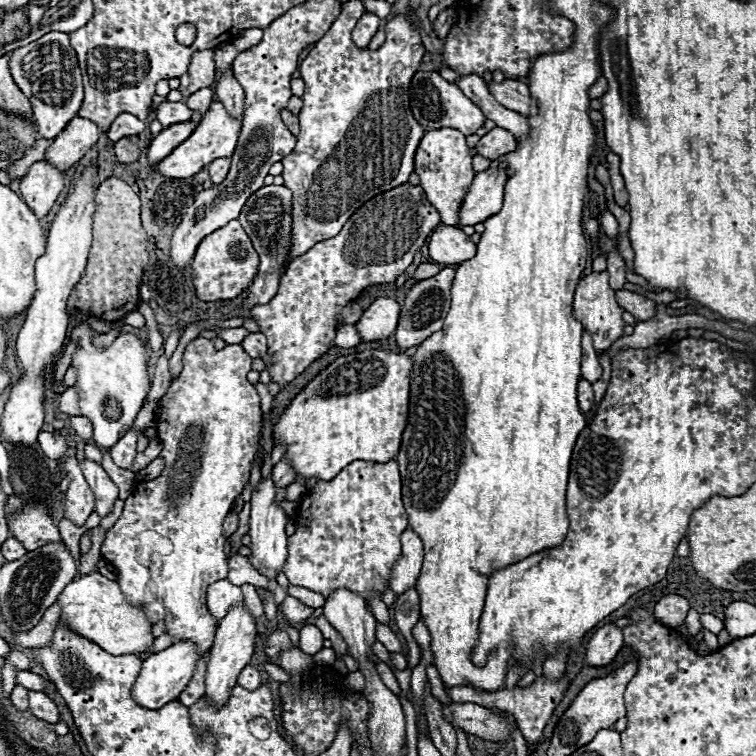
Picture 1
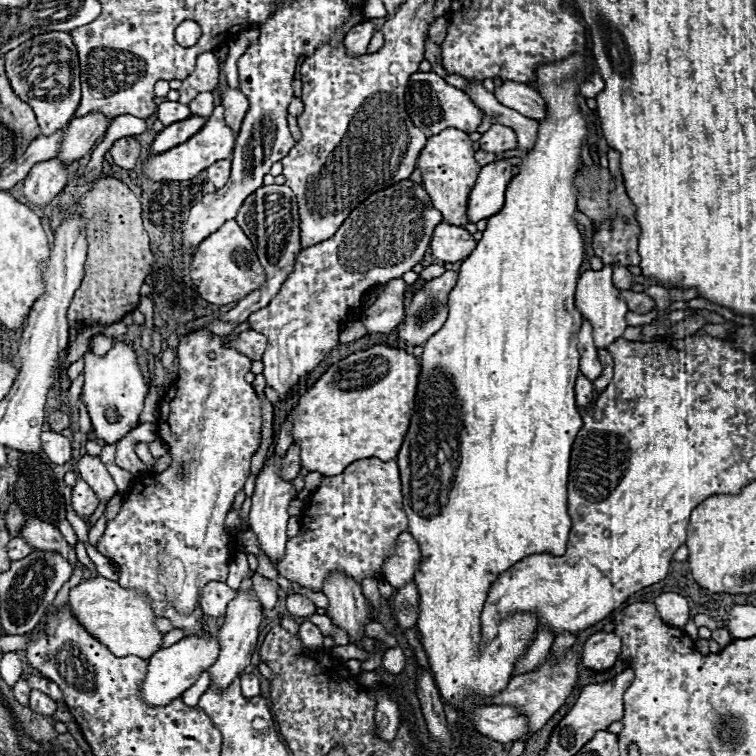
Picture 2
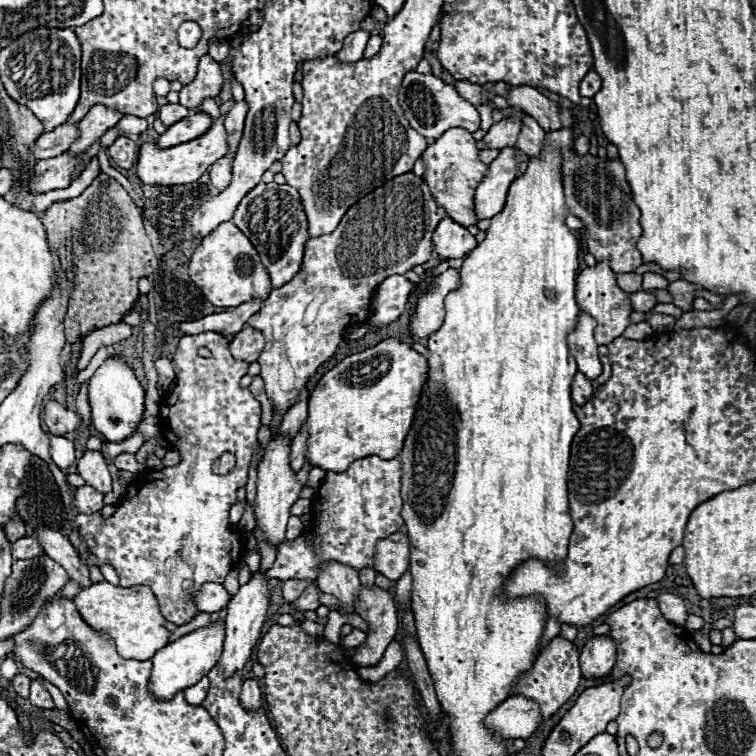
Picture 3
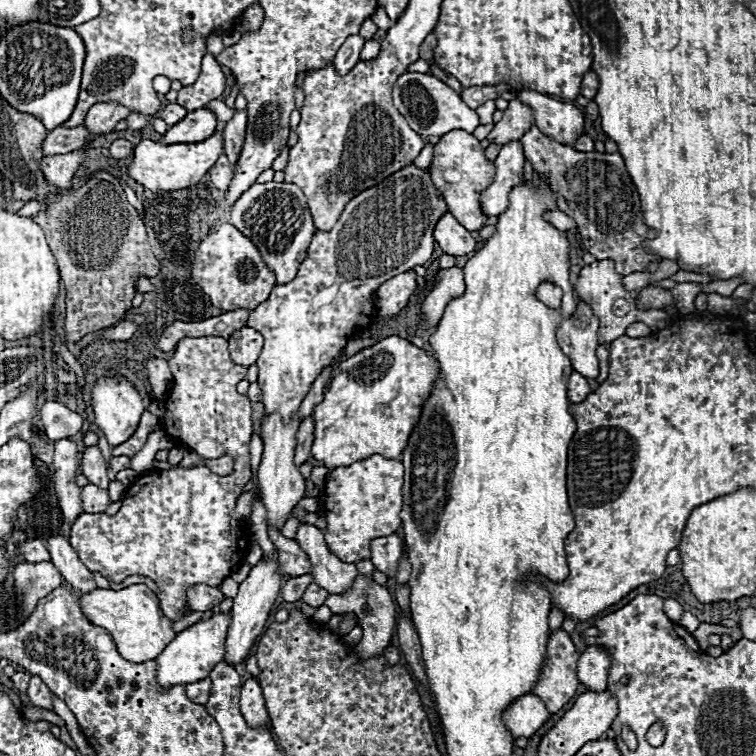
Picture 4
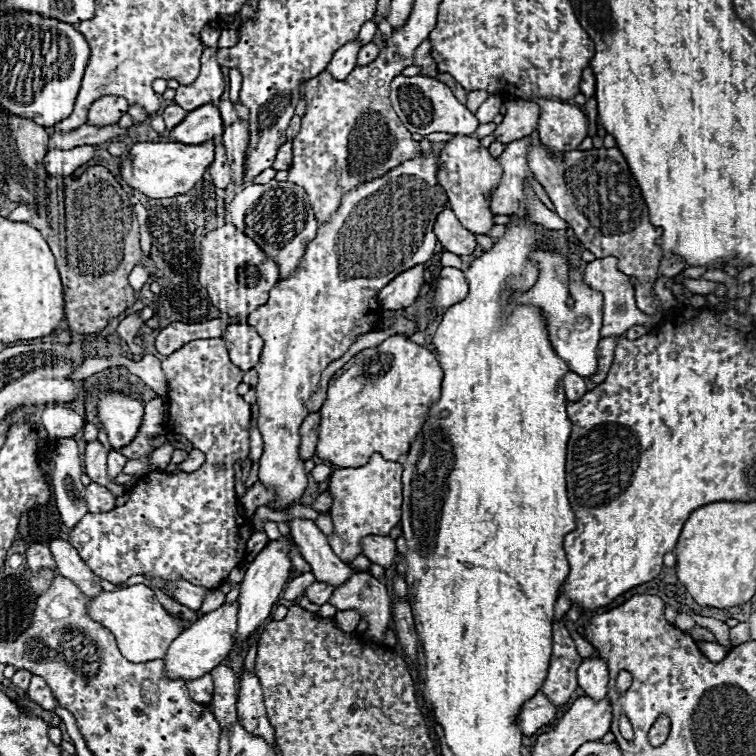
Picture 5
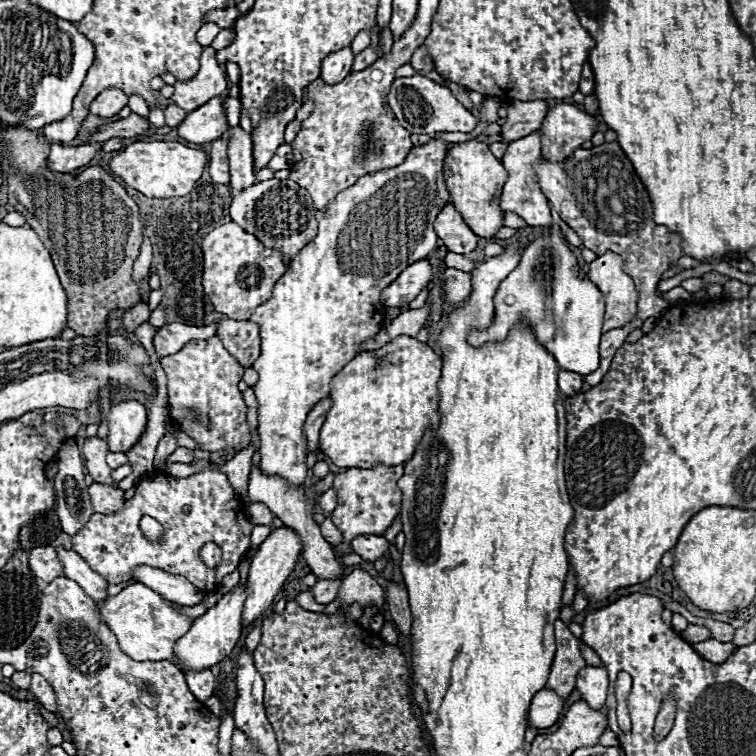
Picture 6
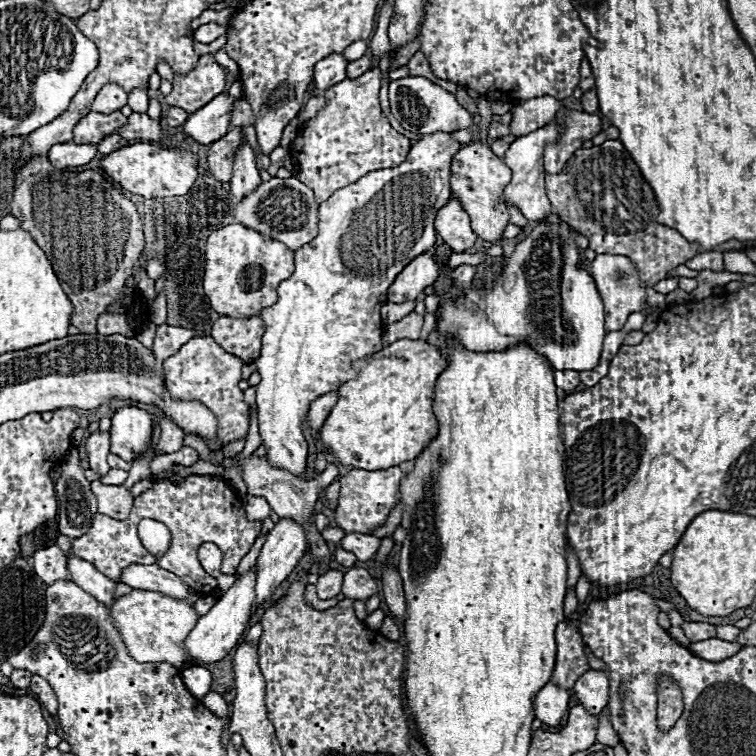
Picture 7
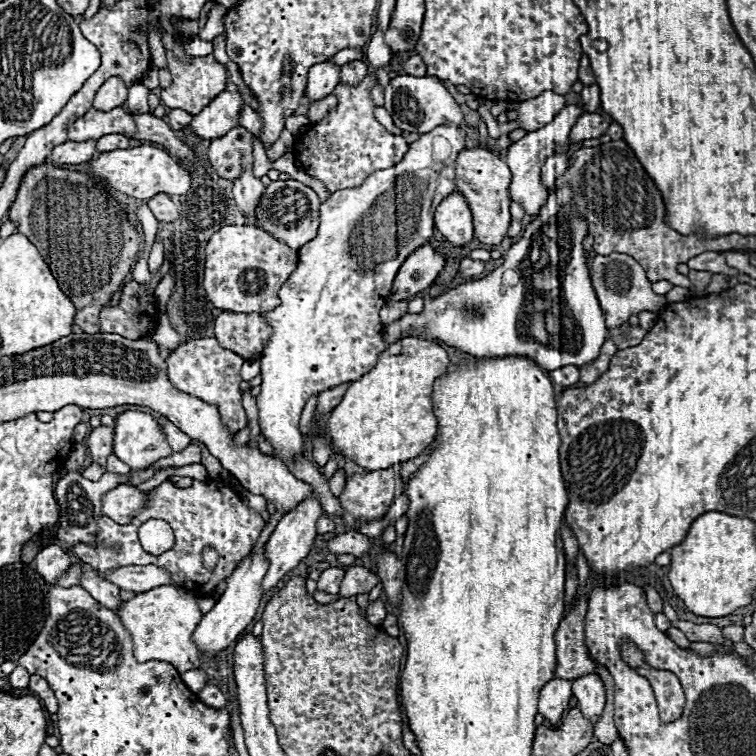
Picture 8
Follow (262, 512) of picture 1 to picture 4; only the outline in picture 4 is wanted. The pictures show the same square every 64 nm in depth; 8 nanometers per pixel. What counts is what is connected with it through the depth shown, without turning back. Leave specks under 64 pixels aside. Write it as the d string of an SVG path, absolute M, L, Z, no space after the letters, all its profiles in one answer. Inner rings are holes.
M408 164L382 180L380 184L362 190L352 200L346 202L338 222L332 230L318 230L308 246L308 256L300 264L296 278L288 284L274 286L270 298L262 302L248 318L248 326L264 336L264 348L256 362L258 366L258 386L262 390L264 418L260 422L264 454L258 468L258 488L262 494L262 504L268 510L268 526L282 528L290 510L304 498L306 480L300 474L300 466L294 464L296 432L300 420L294 418L302 400L306 398L312 382L318 378L324 366L328 366L352 338L352 334L370 326L376 318L374 292L392 276L422 266L432 258L434 252L434 226L438 218L446 212L446 202L432 184L430 170L420 170L416 164Z

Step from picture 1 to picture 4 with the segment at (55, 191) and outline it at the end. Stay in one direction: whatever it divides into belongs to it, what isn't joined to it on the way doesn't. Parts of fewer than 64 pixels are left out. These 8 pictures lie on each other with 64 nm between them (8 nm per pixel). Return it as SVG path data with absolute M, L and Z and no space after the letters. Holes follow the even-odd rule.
M80 148L80 150L68 152L68 154L44 156L40 162L40 168L50 184L54 184L58 188L70 188L72 176L84 160L86 160L86 148Z

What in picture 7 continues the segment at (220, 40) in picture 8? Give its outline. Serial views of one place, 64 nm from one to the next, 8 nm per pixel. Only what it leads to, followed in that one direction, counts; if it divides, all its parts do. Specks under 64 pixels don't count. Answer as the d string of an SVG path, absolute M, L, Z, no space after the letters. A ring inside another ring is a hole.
M223 49L219 50L214 54L214 57L218 64L225 67L229 70L230 74L237 78L239 76L239 68L238 64L233 61L225 52Z

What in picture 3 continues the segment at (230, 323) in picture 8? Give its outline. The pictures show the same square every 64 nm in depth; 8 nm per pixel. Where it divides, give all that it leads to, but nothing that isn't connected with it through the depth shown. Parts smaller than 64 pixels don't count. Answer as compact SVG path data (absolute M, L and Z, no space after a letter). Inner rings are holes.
M242 328L230 342L230 352L236 360L256 362L264 348L264 336L254 328Z

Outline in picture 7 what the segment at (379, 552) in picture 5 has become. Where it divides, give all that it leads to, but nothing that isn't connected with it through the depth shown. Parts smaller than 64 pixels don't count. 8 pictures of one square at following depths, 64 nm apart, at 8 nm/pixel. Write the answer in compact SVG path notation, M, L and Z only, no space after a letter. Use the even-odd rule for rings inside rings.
M352 532L352 534L346 534L340 540L338 546L342 550L346 550L346 552L354 552L358 560L366 562L366 560L370 560L376 554L376 550L380 546L380 538L374 538L370 534L356 534L356 532Z

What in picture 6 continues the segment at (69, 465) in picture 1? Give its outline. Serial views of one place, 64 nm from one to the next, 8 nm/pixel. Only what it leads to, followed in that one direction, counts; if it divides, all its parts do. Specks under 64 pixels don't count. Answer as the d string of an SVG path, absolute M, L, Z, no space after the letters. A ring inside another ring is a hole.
M94 482L88 488L90 498L92 498L92 508L94 512L100 514L116 514L124 508L124 490L120 490L118 486L110 486L110 484L100 484Z

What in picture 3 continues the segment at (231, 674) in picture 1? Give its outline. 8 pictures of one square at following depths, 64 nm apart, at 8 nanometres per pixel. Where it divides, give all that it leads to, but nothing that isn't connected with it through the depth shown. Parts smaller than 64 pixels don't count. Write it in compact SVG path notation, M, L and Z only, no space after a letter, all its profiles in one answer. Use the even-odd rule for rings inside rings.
M258 570L252 574L250 582L248 584L242 584L240 590L230 598L228 602L228 616L226 616L226 638L224 638L224 652L222 652L222 658L220 658L220 668L226 674L234 674L238 672L248 660L250 660L250 654L252 654L252 648L256 646L258 638L260 638L260 632L262 632L262 626L264 626L264 620L266 620L266 612L268 612L268 606L270 606L270 588L268 588L268 576L266 572Z

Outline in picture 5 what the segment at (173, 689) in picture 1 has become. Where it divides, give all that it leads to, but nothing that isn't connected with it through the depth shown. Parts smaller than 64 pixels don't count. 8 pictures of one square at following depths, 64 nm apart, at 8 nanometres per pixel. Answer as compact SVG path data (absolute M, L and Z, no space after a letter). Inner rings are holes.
M238 600L232 604L222 604L218 610L202 614L190 628L186 628L168 648L164 658L166 662L166 676L168 678L200 678L212 668L216 668L232 650L234 646L234 632L238 624Z

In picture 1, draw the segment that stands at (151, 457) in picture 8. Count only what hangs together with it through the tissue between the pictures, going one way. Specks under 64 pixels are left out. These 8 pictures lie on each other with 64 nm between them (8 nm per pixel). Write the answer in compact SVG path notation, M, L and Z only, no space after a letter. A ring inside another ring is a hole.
M78 324L70 340L78 340L80 346L74 354L72 366L78 368L78 398L80 398L80 412L82 416L88 416L94 424L94 442L104 448L112 448L128 430L132 430L132 424L136 420L136 414L140 412L146 394L150 390L150 378L148 378L148 346L138 340L132 334L120 334L112 346L106 350L96 350L92 344L92 338L96 332L86 324Z

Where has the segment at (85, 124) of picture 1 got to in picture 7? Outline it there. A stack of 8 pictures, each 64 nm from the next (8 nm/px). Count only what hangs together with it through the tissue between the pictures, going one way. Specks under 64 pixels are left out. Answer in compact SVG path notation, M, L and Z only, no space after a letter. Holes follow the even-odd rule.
M110 82L98 92L98 96L92 104L92 110L98 110L100 114L110 114L110 112L126 106L126 98L128 98L128 94L124 92L124 88Z

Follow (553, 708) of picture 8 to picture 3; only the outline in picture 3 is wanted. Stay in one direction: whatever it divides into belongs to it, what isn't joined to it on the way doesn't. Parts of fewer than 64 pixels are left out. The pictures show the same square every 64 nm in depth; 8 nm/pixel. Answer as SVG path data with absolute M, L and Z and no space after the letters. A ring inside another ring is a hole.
M510 696L486 718L486 726L506 740L532 736L540 722L540 706L524 696Z

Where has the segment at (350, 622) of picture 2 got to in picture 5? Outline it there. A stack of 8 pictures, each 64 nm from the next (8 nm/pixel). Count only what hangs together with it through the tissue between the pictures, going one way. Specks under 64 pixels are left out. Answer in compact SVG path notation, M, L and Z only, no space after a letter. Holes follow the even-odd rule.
M288 518L290 536L296 542L302 558L312 566L312 574L318 582L330 582L332 586L340 586L354 572L352 566L342 562L332 548L328 546L328 538L318 530L318 526L308 518Z

